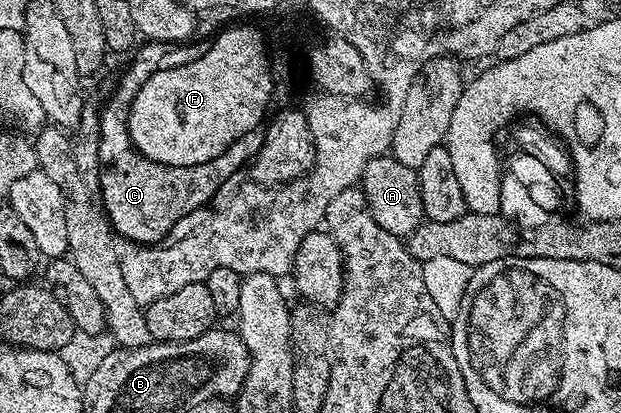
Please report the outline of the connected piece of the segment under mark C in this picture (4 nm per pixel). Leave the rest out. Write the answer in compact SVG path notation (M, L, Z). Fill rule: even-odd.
M113 93L107 96L108 104L104 107L104 112L100 115L100 195L104 198L104 203L102 201L103 210L106 212L109 222L112 224L112 229L117 236L122 237L125 235L128 239L133 239L133 244L136 245L156 245L161 242L167 236L170 229L174 229L174 225L178 225L178 221L182 217L186 217L190 213L199 211L201 209L207 208L208 202L216 195L216 190L221 186L222 188L227 184L230 176L237 174L241 169L240 166L247 164L251 160L254 154L253 144L248 144L248 141L241 141L238 143L232 143L220 154L218 157L214 157L210 161L206 161L202 165L190 165L189 167L164 167L160 163L150 161L145 155L141 155L139 151L136 150L136 146L133 145L131 139L128 138L128 121L126 115L120 112L120 105L118 102L118 97Z

